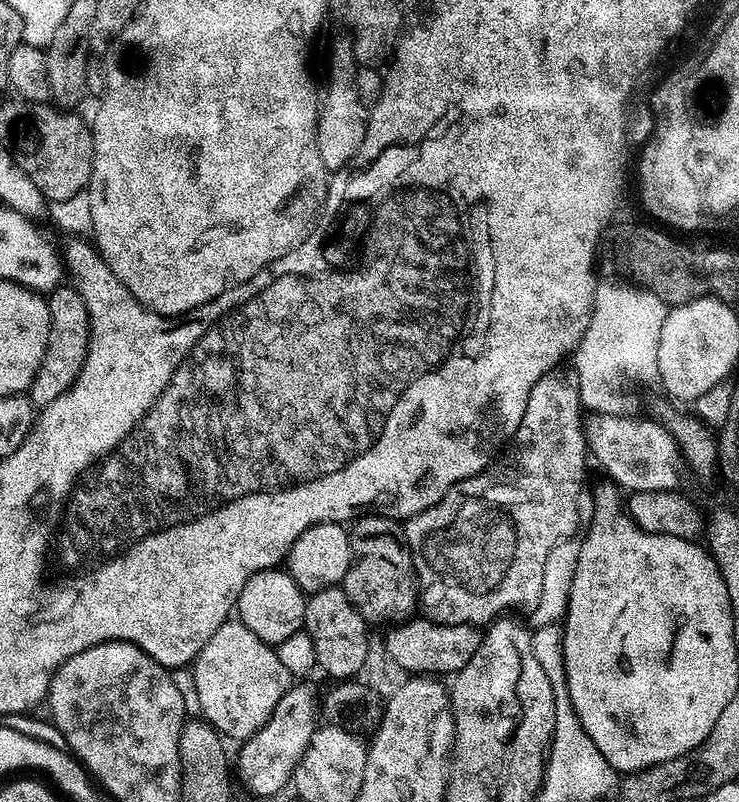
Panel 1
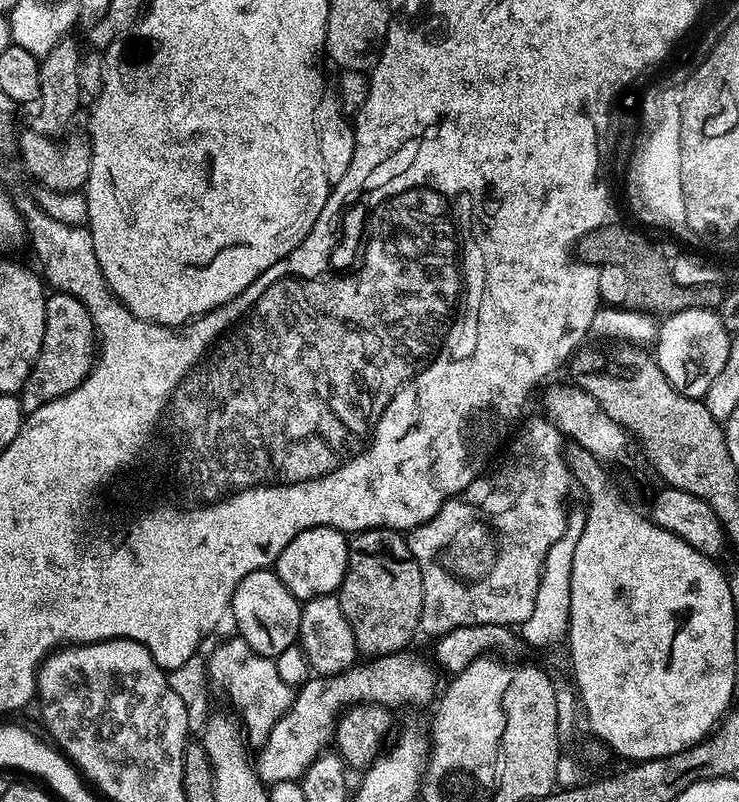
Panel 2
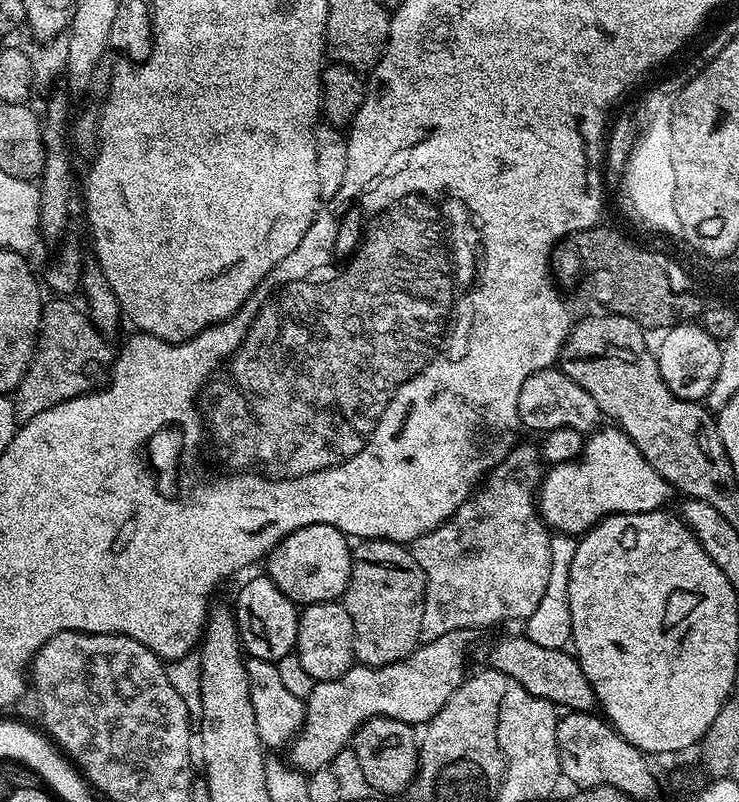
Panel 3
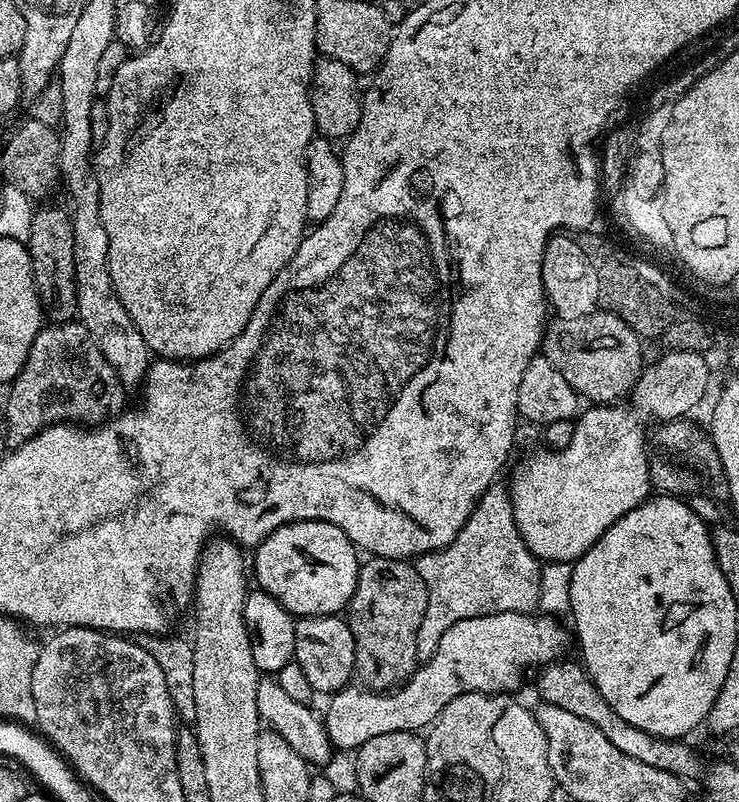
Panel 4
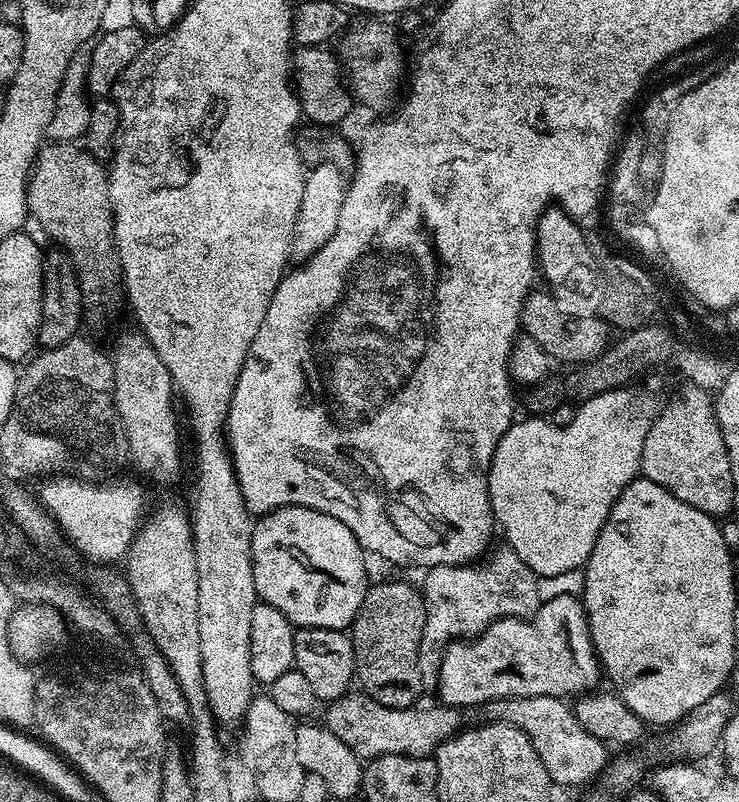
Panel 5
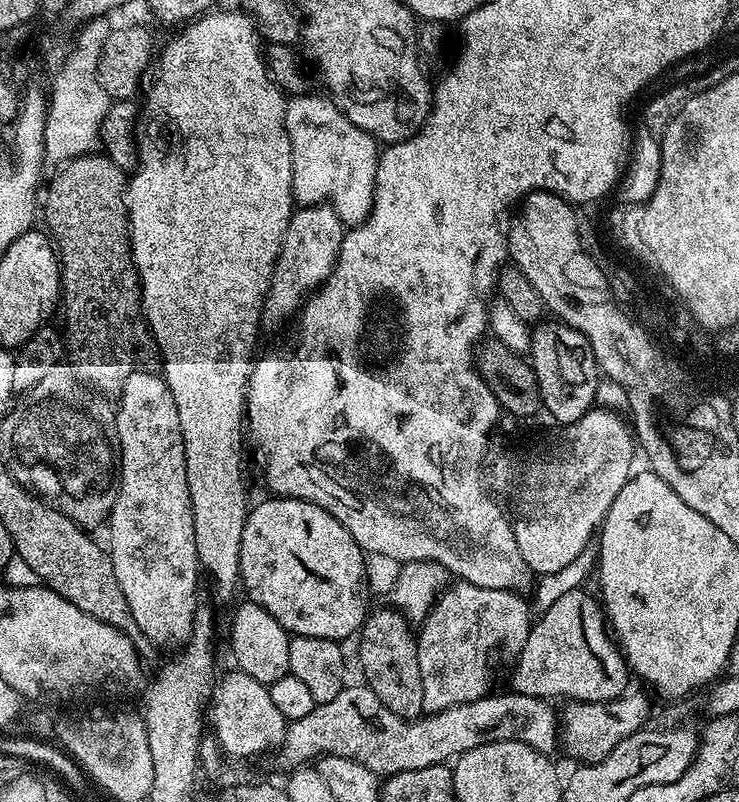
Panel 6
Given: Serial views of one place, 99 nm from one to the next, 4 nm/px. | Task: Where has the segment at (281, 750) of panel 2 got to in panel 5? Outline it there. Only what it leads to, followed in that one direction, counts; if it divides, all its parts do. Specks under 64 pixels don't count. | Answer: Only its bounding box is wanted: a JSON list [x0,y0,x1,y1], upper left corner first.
[438,596,602,710]

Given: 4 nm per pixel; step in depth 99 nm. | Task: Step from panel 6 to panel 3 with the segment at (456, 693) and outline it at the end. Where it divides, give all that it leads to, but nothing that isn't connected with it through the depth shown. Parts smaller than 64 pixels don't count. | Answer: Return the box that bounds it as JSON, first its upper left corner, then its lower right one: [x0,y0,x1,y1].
[411,443,554,642]

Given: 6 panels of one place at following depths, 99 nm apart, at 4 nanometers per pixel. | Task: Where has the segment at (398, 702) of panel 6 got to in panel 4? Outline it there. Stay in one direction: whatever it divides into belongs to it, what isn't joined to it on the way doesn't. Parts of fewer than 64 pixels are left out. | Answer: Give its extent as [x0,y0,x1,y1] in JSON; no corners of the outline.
[346,556,427,690]

